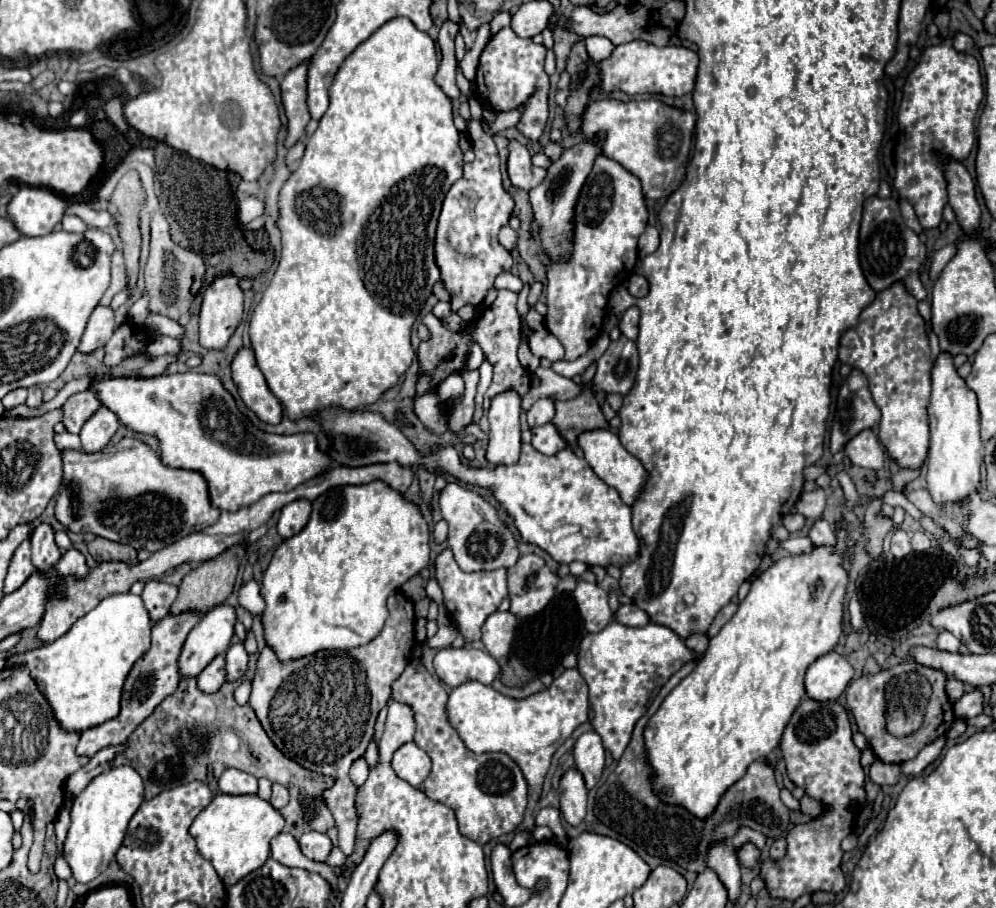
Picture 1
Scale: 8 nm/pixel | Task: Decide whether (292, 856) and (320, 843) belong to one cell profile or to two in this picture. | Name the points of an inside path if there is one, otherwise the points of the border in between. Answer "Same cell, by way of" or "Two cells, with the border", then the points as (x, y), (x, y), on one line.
Two cells, with the border (298, 839), (299, 846), (301, 847), (301, 852), (307, 858), (309, 858), (309, 860), (325, 863)

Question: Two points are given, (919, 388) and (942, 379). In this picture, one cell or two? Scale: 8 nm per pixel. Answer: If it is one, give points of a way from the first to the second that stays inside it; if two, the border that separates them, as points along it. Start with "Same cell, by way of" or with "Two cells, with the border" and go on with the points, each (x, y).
Two cells, with the border (924, 468), (930, 444), (928, 407), (932, 392), (931, 372), (934, 363)

